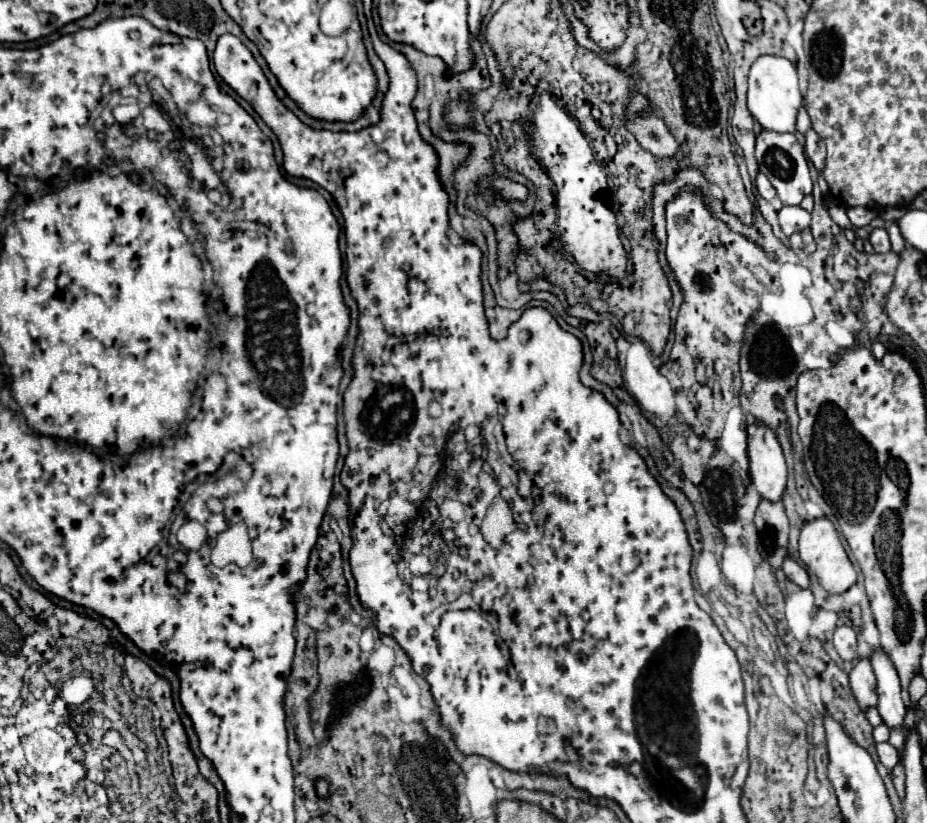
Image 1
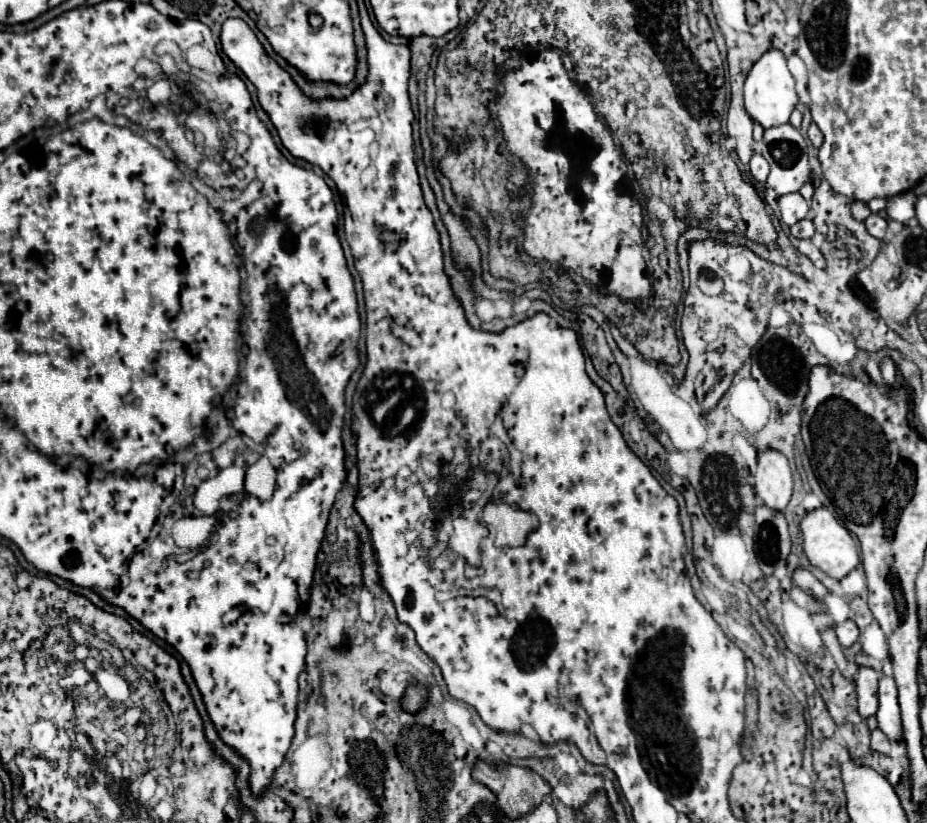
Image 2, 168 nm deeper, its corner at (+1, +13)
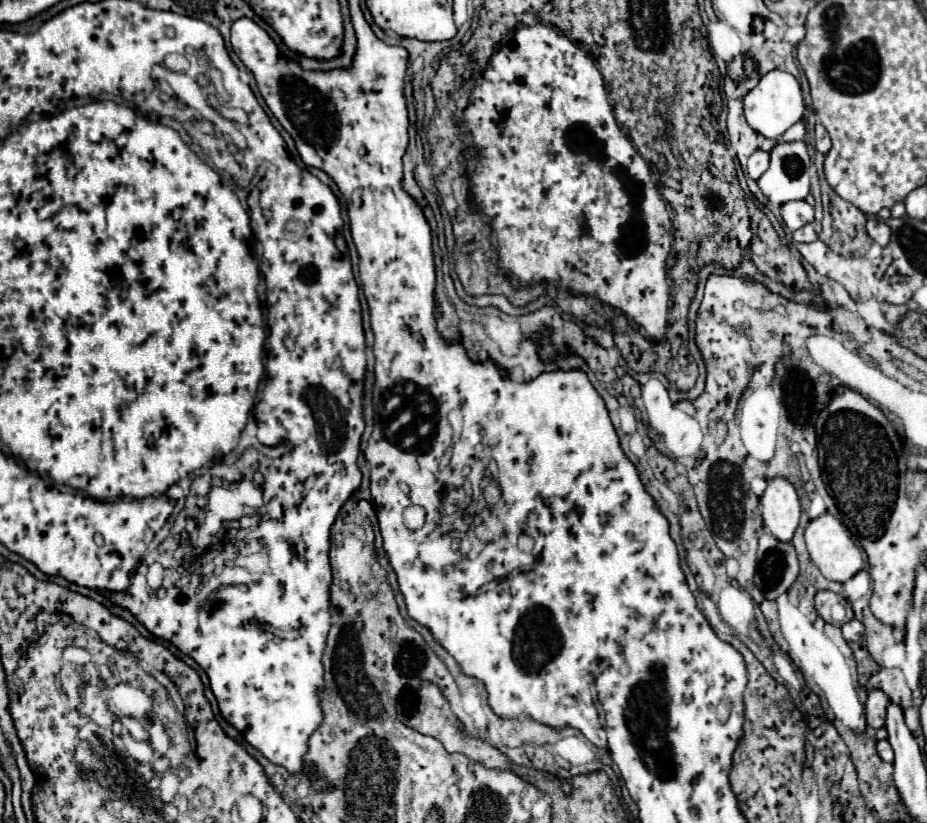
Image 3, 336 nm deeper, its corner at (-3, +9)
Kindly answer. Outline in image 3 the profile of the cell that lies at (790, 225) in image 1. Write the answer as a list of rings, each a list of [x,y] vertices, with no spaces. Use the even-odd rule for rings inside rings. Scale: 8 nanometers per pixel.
[[[790,201],[782,205],[782,219],[790,231],[804,227],[806,223],[814,221],[814,207],[806,201]]]

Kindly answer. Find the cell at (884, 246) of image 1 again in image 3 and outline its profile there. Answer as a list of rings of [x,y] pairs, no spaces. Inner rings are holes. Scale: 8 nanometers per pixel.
[[[870,217],[870,219],[868,219],[866,231],[868,231],[868,235],[870,235],[878,245],[882,245],[882,247],[886,247],[886,243],[890,241],[890,227],[888,227],[882,219],[878,219],[878,217]]]

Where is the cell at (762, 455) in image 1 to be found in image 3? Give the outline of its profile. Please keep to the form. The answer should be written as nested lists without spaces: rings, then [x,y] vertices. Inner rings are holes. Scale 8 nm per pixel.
[[[786,477],[768,479],[768,487],[760,497],[764,527],[782,541],[790,541],[800,521],[800,499],[794,485]]]

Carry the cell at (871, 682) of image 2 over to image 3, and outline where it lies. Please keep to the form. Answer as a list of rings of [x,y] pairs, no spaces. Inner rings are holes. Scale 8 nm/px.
[[[872,689],[868,691],[868,699],[866,699],[866,723],[872,729],[880,729],[884,727],[884,719],[886,719],[886,705],[890,703],[888,695],[882,689]]]

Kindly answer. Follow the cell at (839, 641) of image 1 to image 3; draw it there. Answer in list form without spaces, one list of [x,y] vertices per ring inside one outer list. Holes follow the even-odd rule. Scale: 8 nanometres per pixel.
[[[852,619],[852,621],[842,625],[842,635],[846,641],[860,641],[864,635],[864,625],[860,621]]]

